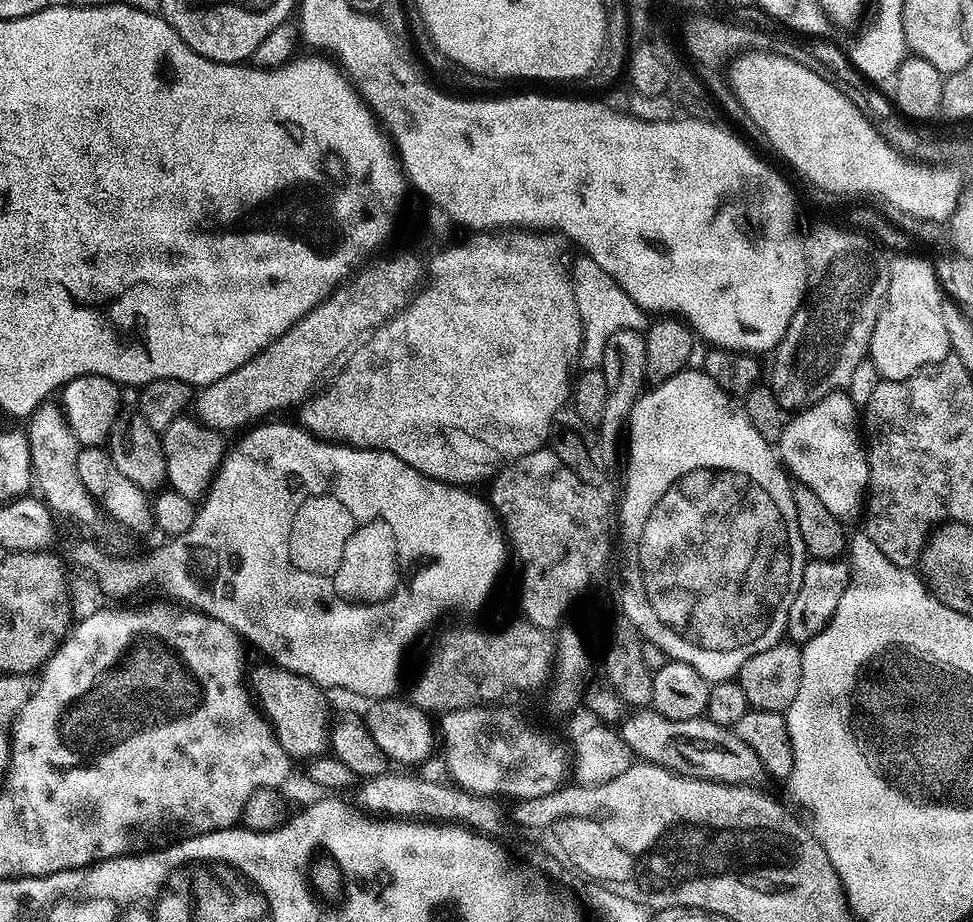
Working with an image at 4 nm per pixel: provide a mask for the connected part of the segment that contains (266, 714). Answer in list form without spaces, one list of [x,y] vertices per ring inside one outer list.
[[[264,663],[258,665],[253,672],[251,669],[250,692],[263,718],[276,732],[282,750],[301,762],[321,755],[329,747],[330,715],[328,716],[328,704],[324,701],[325,693],[320,685],[307,676],[294,674],[278,664]]]

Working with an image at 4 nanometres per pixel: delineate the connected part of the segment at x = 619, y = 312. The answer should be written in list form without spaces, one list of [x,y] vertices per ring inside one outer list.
[[[577,255],[572,261],[572,285],[574,286],[574,302],[578,302],[578,314],[584,327],[584,344],[580,347],[579,363],[584,368],[599,368],[606,340],[615,331],[629,328],[639,332],[645,327],[646,313],[614,282],[610,274],[589,256]]]

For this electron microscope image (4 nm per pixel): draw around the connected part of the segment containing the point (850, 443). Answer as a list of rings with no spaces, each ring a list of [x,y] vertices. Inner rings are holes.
[[[847,391],[832,392],[814,406],[795,413],[784,428],[784,434],[778,445],[778,455],[785,469],[799,483],[814,490],[814,494],[818,494],[818,499],[826,505],[826,510],[830,510],[830,514],[845,522],[861,519],[868,491],[868,453],[865,441],[862,439],[858,408],[851,401]]]

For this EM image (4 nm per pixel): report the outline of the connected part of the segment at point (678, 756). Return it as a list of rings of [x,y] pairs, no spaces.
[[[636,710],[623,721],[622,735],[630,750],[641,761],[650,764],[661,764],[680,776],[692,776],[696,780],[717,780],[723,784],[752,784],[762,769],[758,756],[738,738],[731,728],[723,728],[706,718],[698,720],[668,720],[654,710]]]

